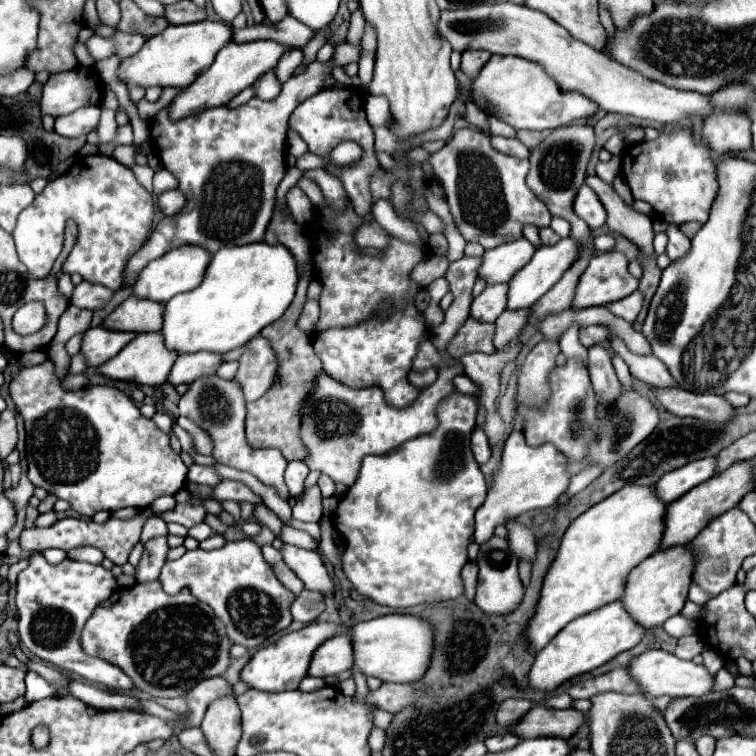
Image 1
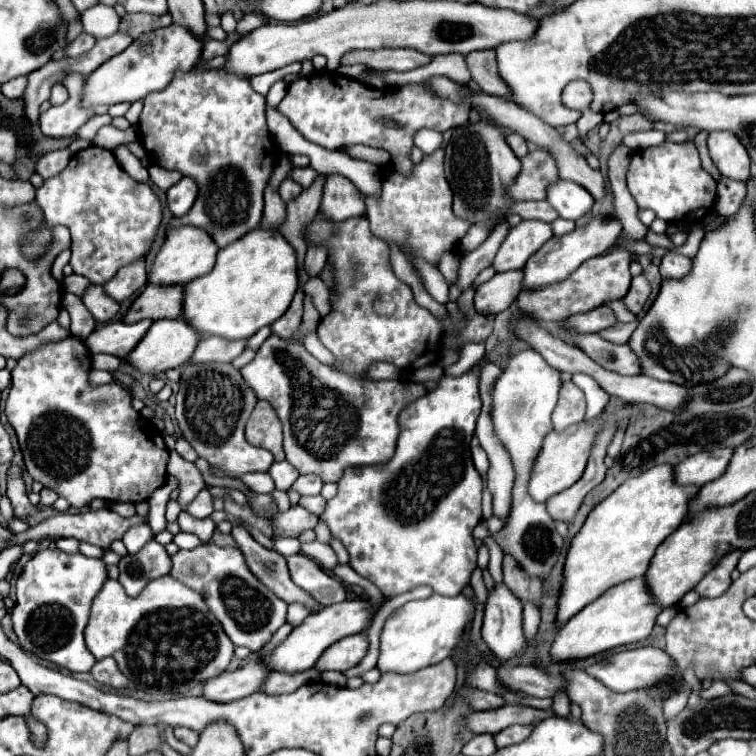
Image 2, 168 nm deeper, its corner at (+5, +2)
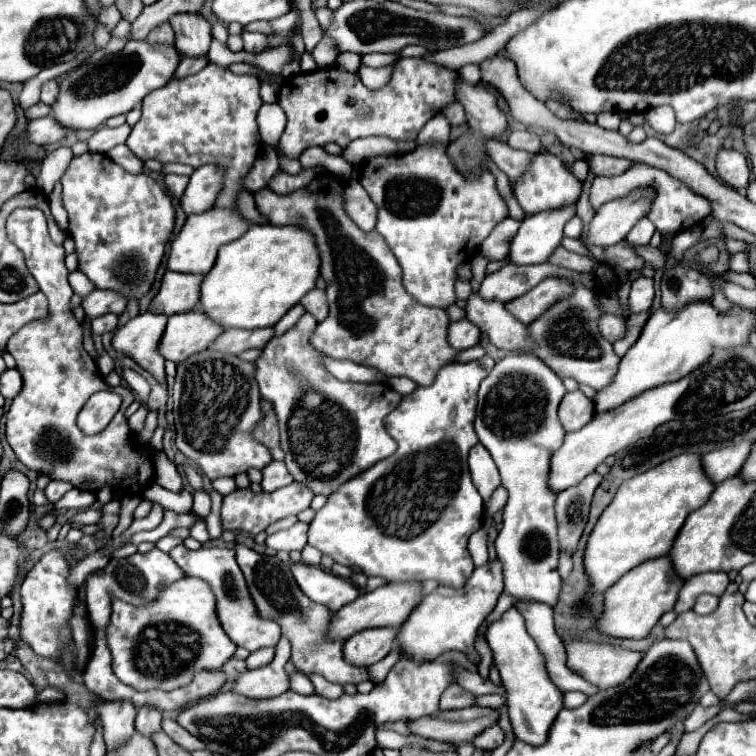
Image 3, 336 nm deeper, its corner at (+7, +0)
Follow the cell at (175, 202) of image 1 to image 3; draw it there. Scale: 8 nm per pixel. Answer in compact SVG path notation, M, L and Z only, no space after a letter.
M201 166L193 172L189 178L189 186L185 190L185 196L181 198L183 210L187 214L205 212L205 208L211 208L223 188L223 170L219 166Z

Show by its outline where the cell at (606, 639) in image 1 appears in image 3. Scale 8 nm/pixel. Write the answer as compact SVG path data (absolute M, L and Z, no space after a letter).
M661 556L653 560L645 560L633 570L629 570L617 584L613 584L605 592L605 608L601 614L601 624L597 626L603 634L615 638L645 638L651 628L659 622L659 618L673 610L679 588L683 586L683 578L673 574L671 556Z

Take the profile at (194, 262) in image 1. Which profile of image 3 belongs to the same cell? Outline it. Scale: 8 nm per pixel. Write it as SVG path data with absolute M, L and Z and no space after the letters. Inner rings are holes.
M213 206L201 214L187 216L183 230L171 244L171 252L167 258L169 270L185 272L185 274L207 274L217 260L217 250L221 248L221 244L229 244L241 238L243 232L247 232L247 228L249 228L249 222L239 212L227 210L227 208ZM195 264L209 264L209 266L195 266Z

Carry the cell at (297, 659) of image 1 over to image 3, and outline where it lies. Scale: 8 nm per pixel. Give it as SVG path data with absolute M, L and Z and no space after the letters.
M421 582L411 584L385 584L373 592L361 594L355 602L343 606L339 612L331 616L331 632L337 638L349 638L355 632L365 628L381 628L381 626L401 626L409 618L409 612L421 602Z

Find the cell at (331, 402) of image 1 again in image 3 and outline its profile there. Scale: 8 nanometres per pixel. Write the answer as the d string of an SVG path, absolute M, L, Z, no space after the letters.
M307 312L307 314L303 314L303 318L301 318L301 320L299 320L299 322L297 322L289 332L285 332L283 336L275 336L275 338L271 338L269 344L263 348L263 354L261 354L261 356L257 358L257 362L255 362L255 366L257 366L255 378L257 378L257 384L259 384L261 396L267 398L267 400L271 400L273 406L275 406L275 412L277 412L277 418L279 418L279 428L281 428L281 448L283 448L283 452L285 452L285 464L287 464L291 476L295 478L295 482L305 484L307 488L311 488L313 494L329 496L329 494L333 494L333 492L335 492L343 482L347 482L347 480L335 480L335 476L339 476L343 468L347 468L349 464L353 464L353 476L357 476L357 474L361 474L363 470L367 470L369 466L373 466L375 462L383 460L383 458L387 458L387 456L391 456L391 454L395 452L395 440L387 434L387 430L385 430L385 426L383 426L383 418L385 418L385 416L387 416L387 414L389 414L389 412L399 404L401 396L399 396L395 390L391 390L387 384L341 382L341 380L337 380L333 374L329 374L329 372L325 370L325 366L321 364L321 356L323 356L323 352L319 352L317 348L313 348L311 342L309 342L309 338L311 338L315 326L317 326L317 320Z

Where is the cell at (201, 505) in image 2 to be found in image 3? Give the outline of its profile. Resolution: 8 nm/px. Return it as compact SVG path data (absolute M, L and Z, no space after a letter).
M199 518L197 524L191 528L191 538L195 538L195 540L201 542L201 544L205 544L205 542L209 540L209 534L207 534L207 530L205 530L205 520L203 520L203 518Z

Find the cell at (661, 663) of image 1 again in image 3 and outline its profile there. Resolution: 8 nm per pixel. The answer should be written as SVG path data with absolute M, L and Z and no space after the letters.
M573 640L563 642L563 646L567 650L569 668L597 688L611 688L625 682L641 660L641 652L603 642Z

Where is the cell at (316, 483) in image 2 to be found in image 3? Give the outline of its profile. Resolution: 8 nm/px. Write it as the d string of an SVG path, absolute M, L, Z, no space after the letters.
M295 482L275 492L259 492L259 494L255 494L251 488L237 488L231 494L223 496L221 524L223 530L243 530L255 536L277 520L283 520L287 516L297 516L299 512L309 508L311 500L313 500L313 492L309 492L309 488L305 488L303 484L295 484Z

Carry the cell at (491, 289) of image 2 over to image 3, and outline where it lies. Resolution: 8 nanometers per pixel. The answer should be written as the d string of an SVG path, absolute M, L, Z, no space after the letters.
M549 262L535 264L535 266L517 266L517 264L505 264L493 274L487 274L481 282L479 294L485 300L499 300L507 304L507 300L515 300L529 292L533 286L537 286L541 280L549 276L560 276L574 282L581 282L590 288L596 287L595 277L588 273L578 273L566 268L553 266Z

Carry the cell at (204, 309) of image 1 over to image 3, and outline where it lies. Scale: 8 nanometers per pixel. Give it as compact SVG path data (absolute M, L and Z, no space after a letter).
M251 224L235 242L219 250L217 264L201 284L201 310L223 328L275 326L289 308L311 292L319 278L319 248L315 236L301 226Z

